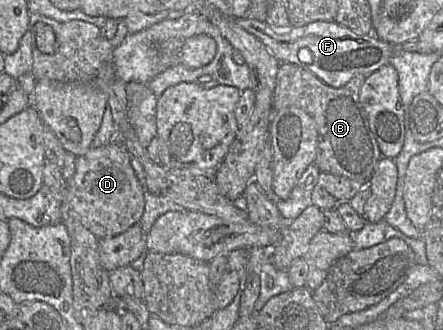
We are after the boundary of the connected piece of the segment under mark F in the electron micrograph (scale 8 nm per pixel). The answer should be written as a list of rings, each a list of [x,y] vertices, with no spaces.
[[[222,17],[256,36],[279,62],[300,65],[335,88],[346,85],[354,77],[370,75],[381,66],[389,64],[394,55],[403,51],[402,44],[384,42],[375,34],[357,34],[335,21],[315,21],[300,27],[271,27],[265,21]]]

